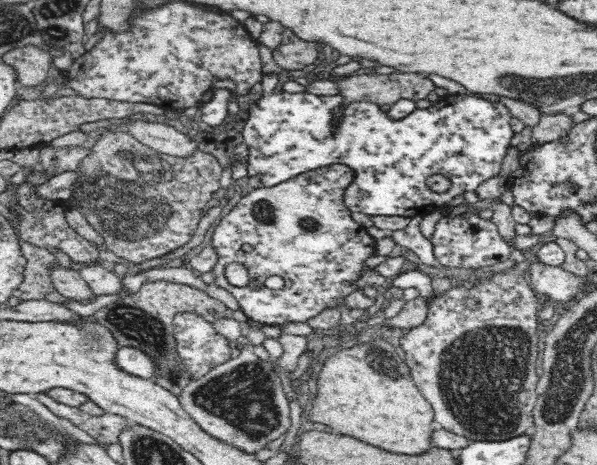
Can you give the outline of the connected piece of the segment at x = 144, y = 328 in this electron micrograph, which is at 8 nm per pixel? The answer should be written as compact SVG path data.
M147 280L141 284L137 293L125 296L113 304L107 304L105 308L89 317L89 320L105 325L112 332L120 347L133 346L153 357L157 363L155 382L177 397L189 382L188 372L180 364L177 351L175 351L177 343L175 343L173 329L175 314L183 314L183 312L193 312L210 323L215 318L231 318L241 323L248 319L241 310L230 310L222 301L210 298L202 290L193 288L189 284Z

